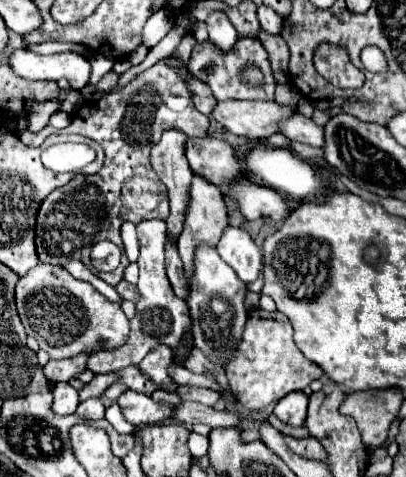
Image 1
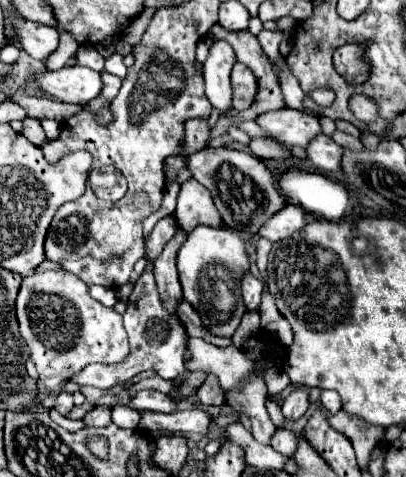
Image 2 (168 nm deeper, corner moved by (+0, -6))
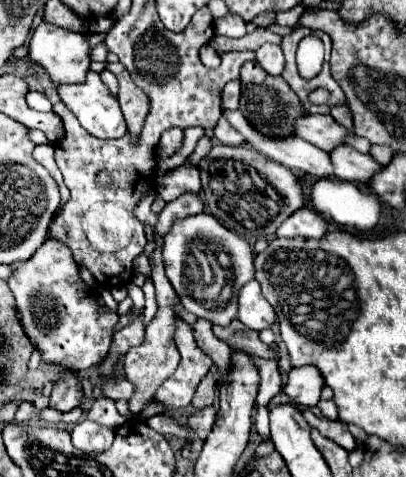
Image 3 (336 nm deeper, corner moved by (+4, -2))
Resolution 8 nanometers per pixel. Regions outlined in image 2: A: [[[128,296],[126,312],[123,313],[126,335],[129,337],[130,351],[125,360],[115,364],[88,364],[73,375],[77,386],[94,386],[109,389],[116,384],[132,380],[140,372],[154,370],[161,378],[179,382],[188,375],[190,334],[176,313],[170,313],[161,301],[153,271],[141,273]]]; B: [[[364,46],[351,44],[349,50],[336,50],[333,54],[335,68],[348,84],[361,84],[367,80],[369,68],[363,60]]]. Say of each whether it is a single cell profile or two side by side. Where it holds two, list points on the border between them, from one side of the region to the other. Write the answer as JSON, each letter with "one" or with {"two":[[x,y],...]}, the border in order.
{"A":"one","B":"one"}

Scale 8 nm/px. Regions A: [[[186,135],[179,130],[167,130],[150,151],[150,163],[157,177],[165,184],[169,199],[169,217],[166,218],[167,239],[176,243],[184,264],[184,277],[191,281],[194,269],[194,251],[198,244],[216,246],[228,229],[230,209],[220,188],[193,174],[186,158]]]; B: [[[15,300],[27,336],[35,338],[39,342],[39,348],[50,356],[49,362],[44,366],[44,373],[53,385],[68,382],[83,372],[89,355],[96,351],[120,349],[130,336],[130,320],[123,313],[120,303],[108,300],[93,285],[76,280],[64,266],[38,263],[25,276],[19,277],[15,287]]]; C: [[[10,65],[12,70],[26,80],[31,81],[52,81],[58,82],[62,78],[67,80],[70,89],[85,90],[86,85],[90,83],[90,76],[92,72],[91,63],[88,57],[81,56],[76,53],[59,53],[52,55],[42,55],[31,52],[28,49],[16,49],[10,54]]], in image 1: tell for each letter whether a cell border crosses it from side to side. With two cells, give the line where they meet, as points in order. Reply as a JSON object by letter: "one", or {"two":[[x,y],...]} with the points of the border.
{"A":{"two":[[193,174],[189,182],[188,201],[184,209],[182,228],[176,242]]},"B":{"two":[[88,355],[86,353],[79,353],[76,356],[59,360],[50,359]]},"C":"one"}

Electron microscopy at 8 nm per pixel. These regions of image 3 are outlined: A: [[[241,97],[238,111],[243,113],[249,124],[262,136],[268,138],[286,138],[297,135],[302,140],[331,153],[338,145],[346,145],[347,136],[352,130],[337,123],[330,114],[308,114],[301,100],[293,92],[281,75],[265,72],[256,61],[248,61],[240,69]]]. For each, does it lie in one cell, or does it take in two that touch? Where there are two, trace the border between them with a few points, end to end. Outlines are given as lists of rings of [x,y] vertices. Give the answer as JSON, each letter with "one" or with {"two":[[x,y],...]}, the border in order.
{"A":{"two":[[308,114],[300,115],[294,121],[293,130],[296,134]]}}

